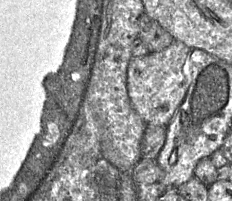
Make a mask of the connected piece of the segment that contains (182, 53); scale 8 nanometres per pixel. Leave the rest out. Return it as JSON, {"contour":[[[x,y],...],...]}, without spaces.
{"contour":[[[174,40],[162,51],[131,58],[127,77],[128,95],[133,108],[146,125],[166,127],[183,102],[191,82],[190,51],[184,43]]]}

